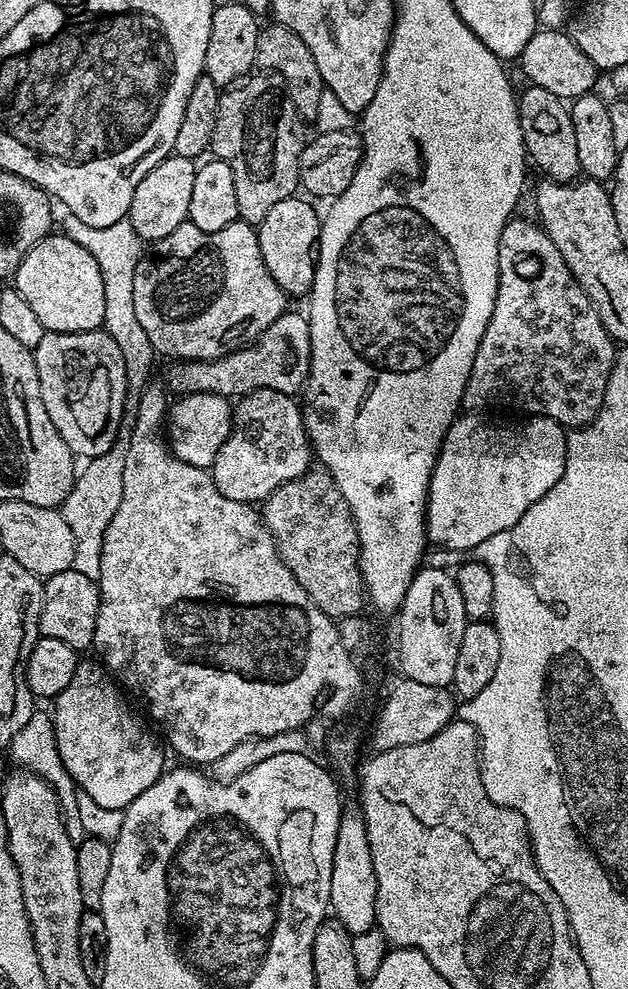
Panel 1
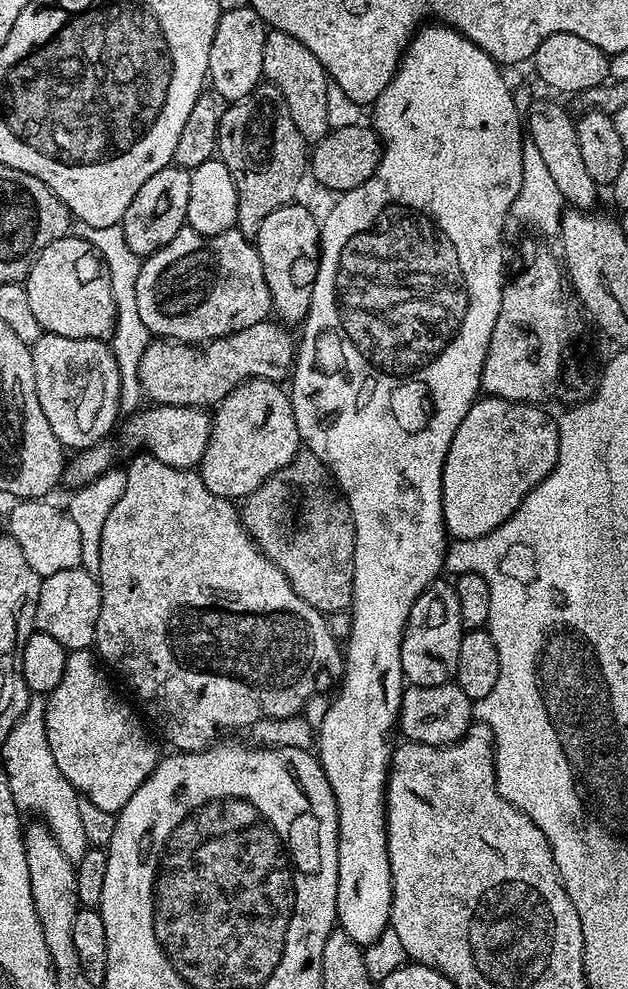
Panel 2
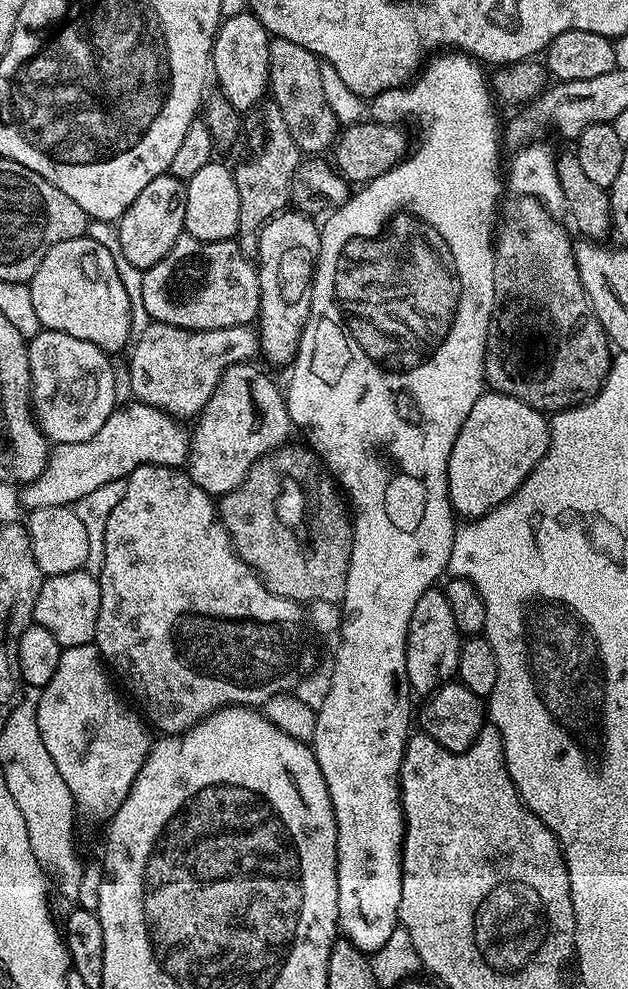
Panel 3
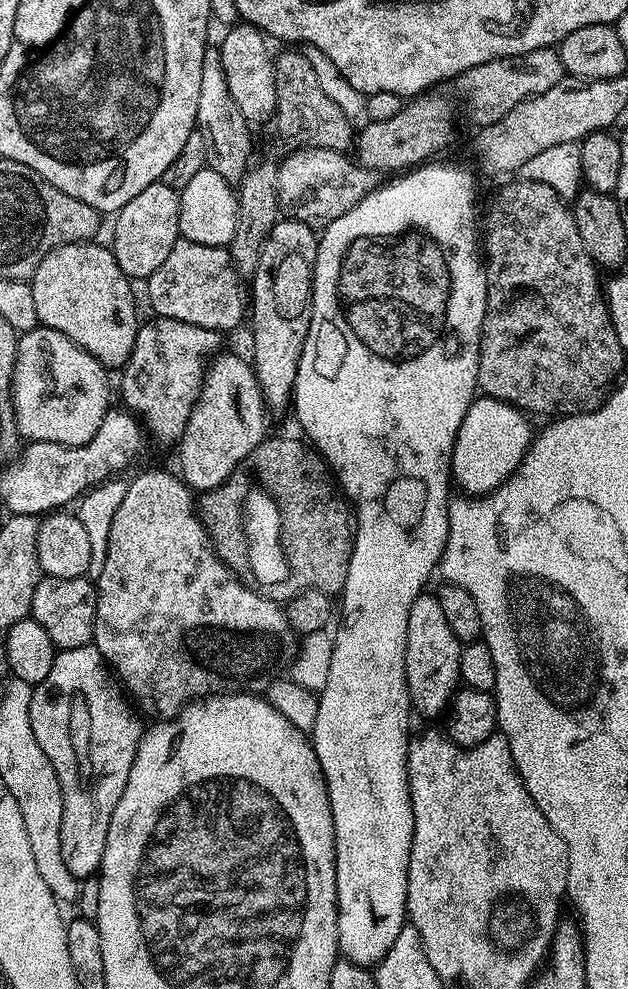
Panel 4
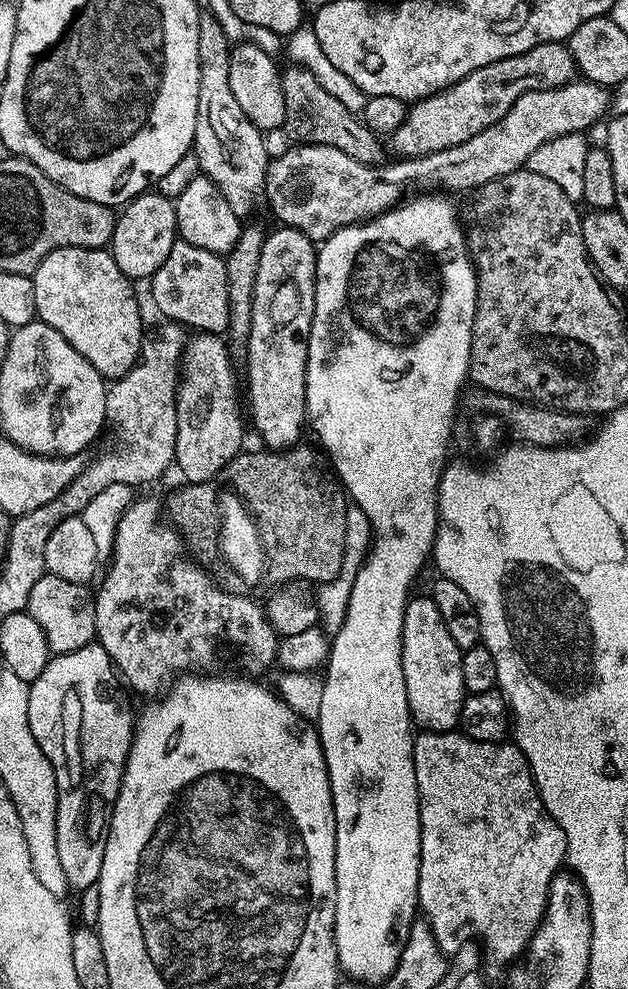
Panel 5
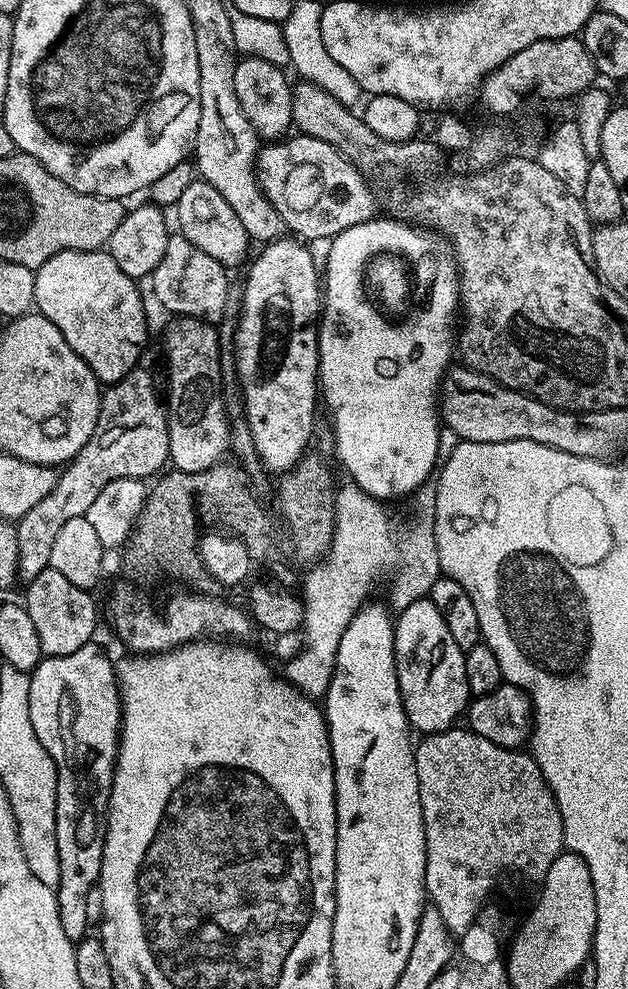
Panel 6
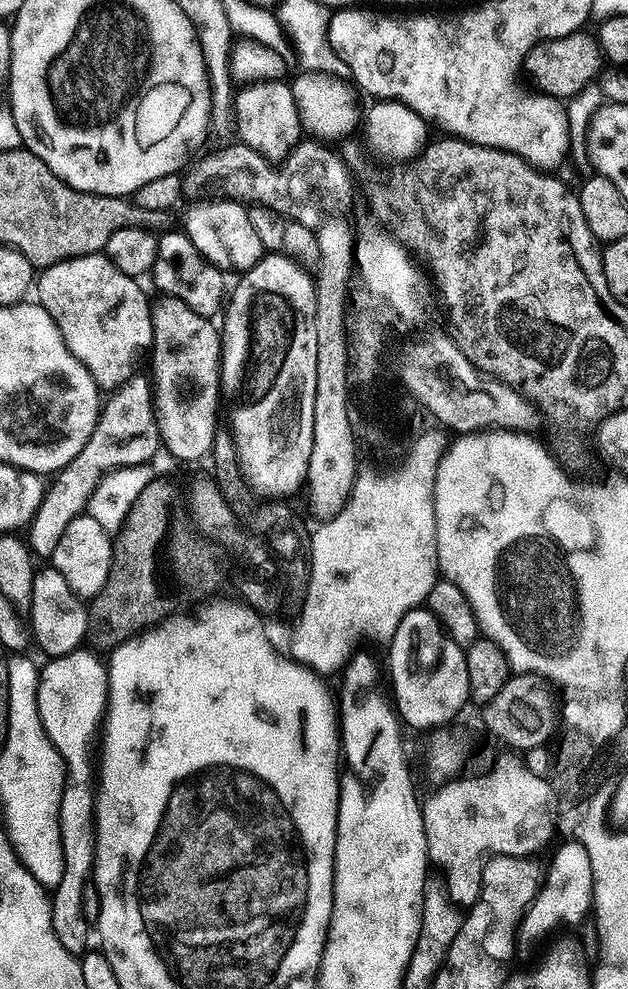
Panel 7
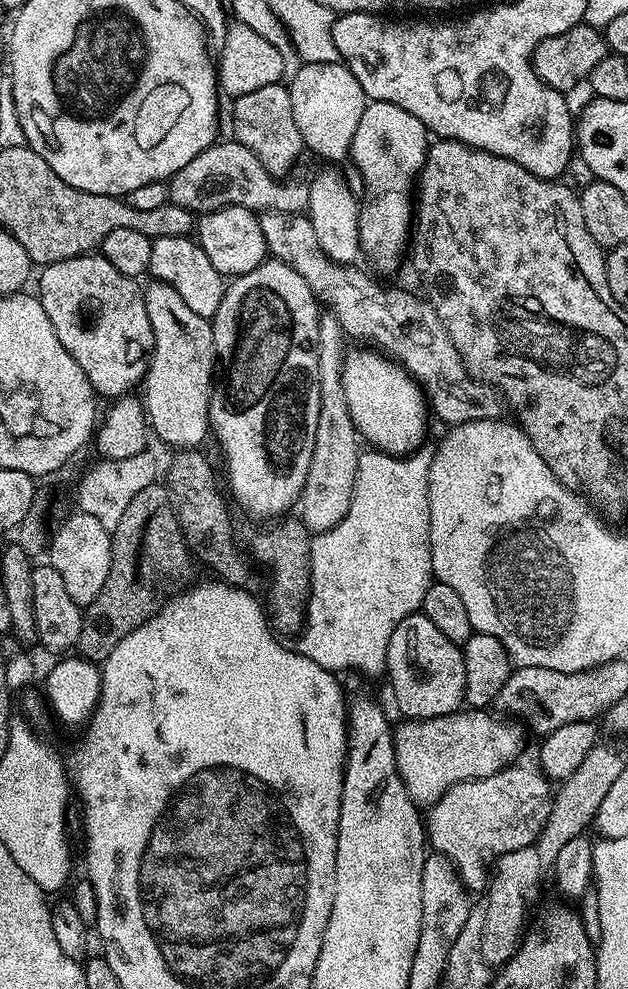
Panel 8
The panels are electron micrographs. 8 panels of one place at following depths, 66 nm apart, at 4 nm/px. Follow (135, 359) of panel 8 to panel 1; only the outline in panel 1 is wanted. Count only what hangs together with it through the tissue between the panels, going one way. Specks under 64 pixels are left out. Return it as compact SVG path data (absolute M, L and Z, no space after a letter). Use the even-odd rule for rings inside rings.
M49 234L39 240L22 258L14 273L14 287L26 303L34 309L35 316L42 322L45 332L94 332L104 327L105 291L102 272L94 255L65 234Z

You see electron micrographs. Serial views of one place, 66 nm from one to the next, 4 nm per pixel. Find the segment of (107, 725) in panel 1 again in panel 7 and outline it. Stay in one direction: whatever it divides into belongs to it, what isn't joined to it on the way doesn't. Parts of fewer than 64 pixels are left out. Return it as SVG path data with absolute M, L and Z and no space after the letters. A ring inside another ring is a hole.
M81 646L65 656L53 656L48 665L40 668L38 686L38 714L50 742L64 760L64 789L60 807L60 837L62 838L62 879L56 888L51 889L52 925L58 942L70 950L70 954L79 957L89 951L88 928L90 921L82 914L82 893L93 879L96 867L96 798L98 795L98 737L108 706L108 669L103 659L99 660L95 651Z

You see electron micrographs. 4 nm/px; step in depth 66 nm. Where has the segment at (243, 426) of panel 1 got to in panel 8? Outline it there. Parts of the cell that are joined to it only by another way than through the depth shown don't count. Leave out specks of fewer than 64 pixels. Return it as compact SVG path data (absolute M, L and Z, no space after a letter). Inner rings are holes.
M152 280L149 285L143 289L146 314L152 327L152 355L148 374L142 381L144 415L155 439L157 436L172 450L196 450L210 436L208 407L212 401L214 365L217 363L212 321L207 316L194 314L166 282Z

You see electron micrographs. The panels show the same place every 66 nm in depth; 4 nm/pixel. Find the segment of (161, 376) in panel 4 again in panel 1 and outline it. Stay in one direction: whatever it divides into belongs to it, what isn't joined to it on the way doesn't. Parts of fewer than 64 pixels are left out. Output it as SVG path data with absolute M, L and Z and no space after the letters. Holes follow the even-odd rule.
M286 310L252 343L217 360L181 360L169 363L167 387L176 394L205 392L229 398L249 396L254 390L278 390L295 397L308 381L310 326L303 311Z

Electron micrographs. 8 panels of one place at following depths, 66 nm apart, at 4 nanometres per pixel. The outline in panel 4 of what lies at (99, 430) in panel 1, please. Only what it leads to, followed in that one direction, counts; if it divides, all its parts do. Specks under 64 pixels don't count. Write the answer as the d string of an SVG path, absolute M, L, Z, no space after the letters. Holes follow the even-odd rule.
M37 326L34 330L23 333L16 341L16 361L12 375L12 401L16 407L16 424L25 441L41 440L58 442L66 446L88 444L102 418L110 410L108 404L109 369L98 362L84 348L79 348L73 340L66 338L58 330Z

